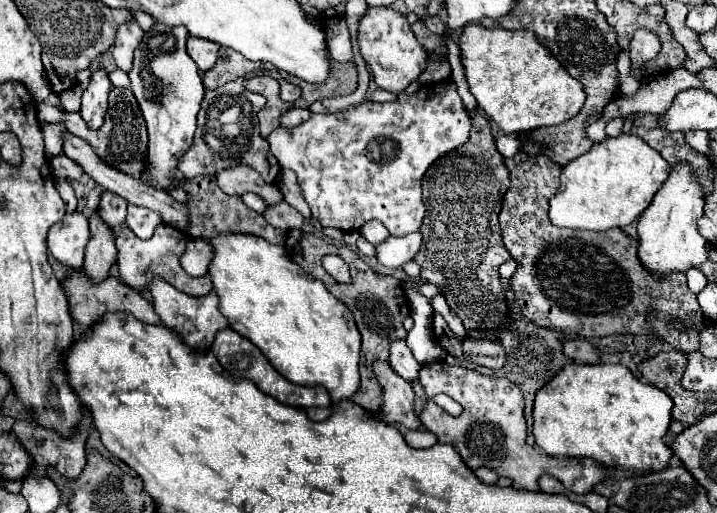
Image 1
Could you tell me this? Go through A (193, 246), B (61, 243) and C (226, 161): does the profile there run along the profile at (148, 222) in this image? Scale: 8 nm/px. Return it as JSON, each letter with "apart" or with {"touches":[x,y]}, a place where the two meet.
{"A":"apart","B":"apart","C":"apart"}

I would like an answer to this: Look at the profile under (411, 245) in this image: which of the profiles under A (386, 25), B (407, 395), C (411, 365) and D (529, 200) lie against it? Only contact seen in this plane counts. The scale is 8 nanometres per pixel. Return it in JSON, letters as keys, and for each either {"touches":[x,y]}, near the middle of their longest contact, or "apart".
{"A":"apart","B":"apart","C":"apart","D":"apart"}

